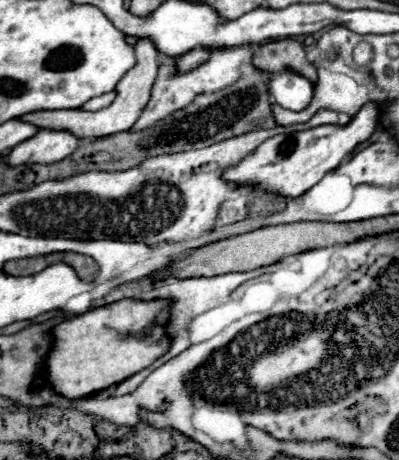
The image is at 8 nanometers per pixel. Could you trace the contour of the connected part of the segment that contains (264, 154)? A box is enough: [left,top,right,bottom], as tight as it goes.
[226,102,380,196]

